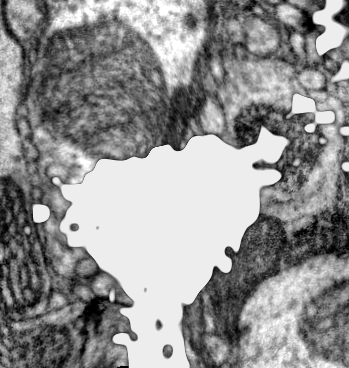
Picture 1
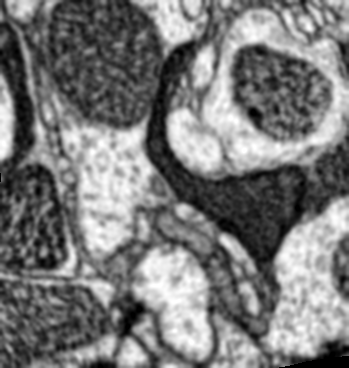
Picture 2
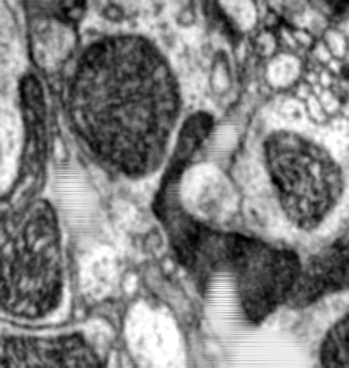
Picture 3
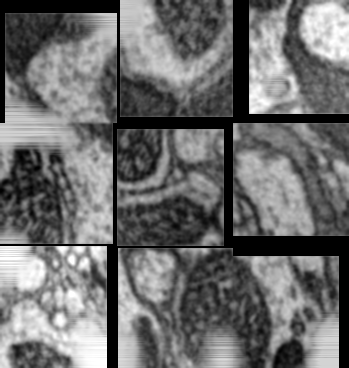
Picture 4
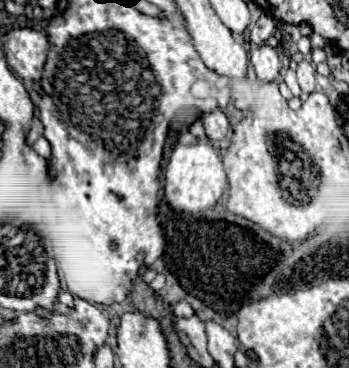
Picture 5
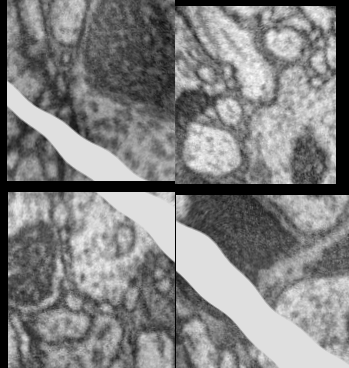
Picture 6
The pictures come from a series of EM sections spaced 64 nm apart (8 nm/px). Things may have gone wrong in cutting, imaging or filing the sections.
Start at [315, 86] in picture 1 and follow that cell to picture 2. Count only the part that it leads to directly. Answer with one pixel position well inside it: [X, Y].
[305, 22]

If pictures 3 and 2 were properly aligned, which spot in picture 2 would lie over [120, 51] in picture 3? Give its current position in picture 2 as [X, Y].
[94, 4]

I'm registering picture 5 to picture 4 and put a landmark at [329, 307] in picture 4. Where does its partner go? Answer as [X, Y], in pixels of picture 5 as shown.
[232, 73]

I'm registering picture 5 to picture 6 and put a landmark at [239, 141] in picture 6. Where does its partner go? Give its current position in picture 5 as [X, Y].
[221, 160]

